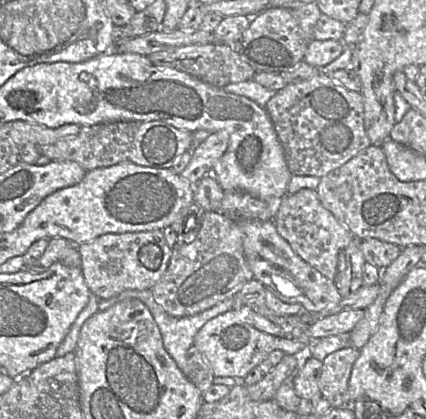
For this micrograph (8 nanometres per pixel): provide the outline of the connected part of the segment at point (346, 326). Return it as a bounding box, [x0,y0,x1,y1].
[309,309,364,340]

